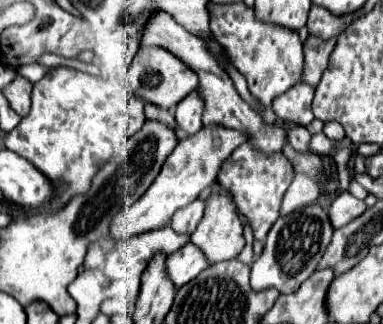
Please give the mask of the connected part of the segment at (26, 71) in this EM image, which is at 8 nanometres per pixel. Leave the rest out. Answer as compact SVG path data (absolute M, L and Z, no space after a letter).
M34 63L34 65L26 65L26 67L22 67L20 69L20 73L22 75L26 75L32 83L36 83L36 81L40 81L46 73L50 71L50 67L44 67L44 65L40 65L40 63Z

